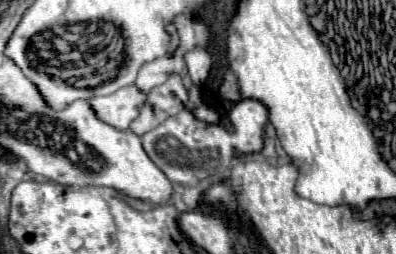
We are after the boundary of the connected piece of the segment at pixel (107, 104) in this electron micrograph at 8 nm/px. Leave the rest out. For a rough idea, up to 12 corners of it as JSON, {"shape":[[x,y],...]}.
{"shape":[[127,86],[89,104],[103,122],[129,130],[145,92]]}

